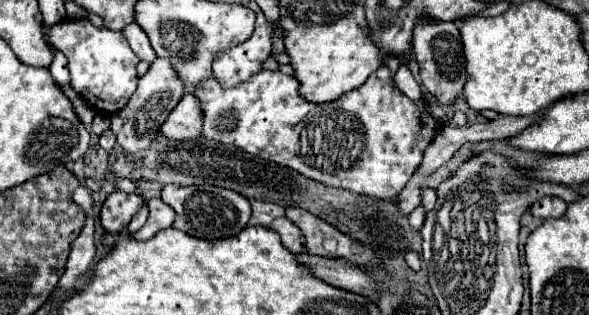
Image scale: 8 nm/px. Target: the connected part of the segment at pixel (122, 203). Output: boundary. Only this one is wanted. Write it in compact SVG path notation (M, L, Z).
M114 191L106 197L100 211L100 223L108 233L122 233L126 231L130 219L138 213L142 205L140 195L126 195L122 191Z

